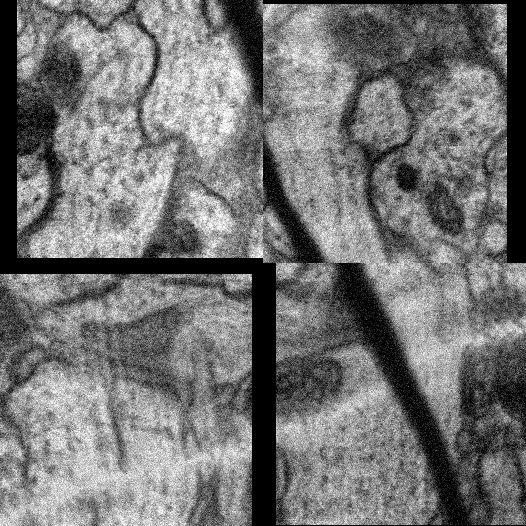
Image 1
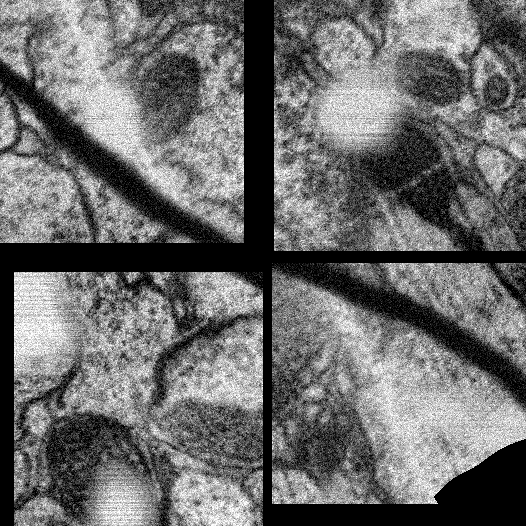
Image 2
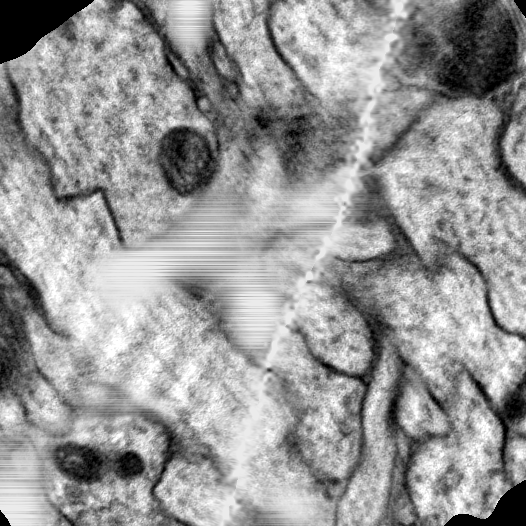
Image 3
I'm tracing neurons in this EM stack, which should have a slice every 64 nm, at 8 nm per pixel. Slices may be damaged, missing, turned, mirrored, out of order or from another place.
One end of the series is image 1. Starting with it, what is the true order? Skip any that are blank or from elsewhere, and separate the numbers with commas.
1, 3, 2

